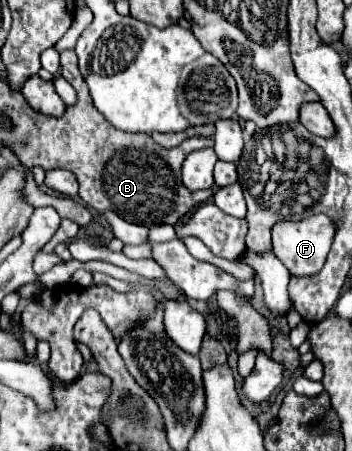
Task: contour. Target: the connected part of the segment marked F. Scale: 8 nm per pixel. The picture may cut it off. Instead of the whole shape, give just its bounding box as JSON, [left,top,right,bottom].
[272,215,334,277]

